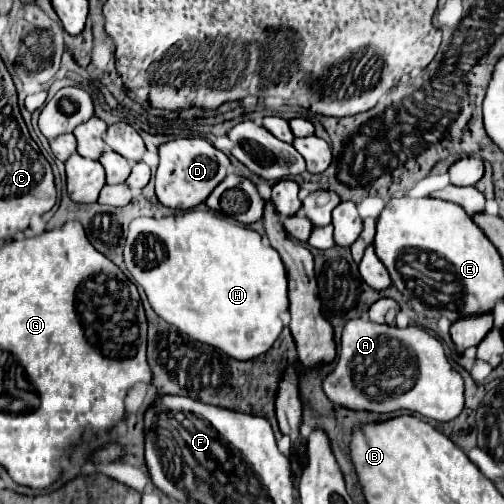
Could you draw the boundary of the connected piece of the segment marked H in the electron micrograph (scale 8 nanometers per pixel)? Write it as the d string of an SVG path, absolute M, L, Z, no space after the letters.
M191 210L185 214L177 214L177 216L165 216L165 218L135 218L129 224L127 236L125 236L125 246L123 246L123 260L127 270L133 274L135 282L139 282L149 298L151 308L169 324L173 324L175 328L179 328L181 332L189 334L193 340L199 340L203 344L215 346L221 352L225 352L231 358L237 360L251 360L263 352L267 352L273 342L277 340L277 336L283 330L283 322L281 322L281 314L287 310L289 300L287 300L287 276L283 276L283 262L279 258L279 254L269 246L269 242L263 240L261 234L257 234L251 228L241 226L239 222L235 222L233 218L219 218L211 212L203 212L203 210Z

